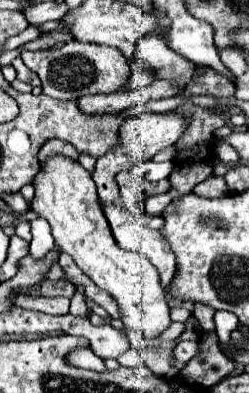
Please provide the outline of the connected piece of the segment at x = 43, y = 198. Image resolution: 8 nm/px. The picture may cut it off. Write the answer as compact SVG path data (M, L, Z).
M55 156L45 166L41 166L33 184L33 210L49 222L57 248L69 254L101 290L109 292L119 302L123 324L127 328L137 328L139 334L147 340L161 336L169 328L171 320L167 292L159 284L157 268L145 256L117 246L97 200L91 174L81 164L63 156Z

